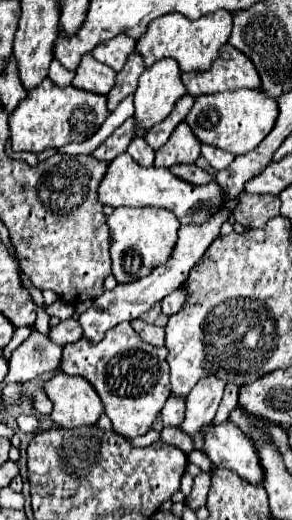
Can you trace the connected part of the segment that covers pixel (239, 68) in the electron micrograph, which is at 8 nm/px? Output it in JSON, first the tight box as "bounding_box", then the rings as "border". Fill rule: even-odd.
{"bounding_box":[181,45,261,97],"border":[[[223,45],[221,55],[213,61],[211,69],[205,73],[183,73],[181,75],[187,93],[197,97],[201,93],[219,93],[235,89],[259,89],[261,79],[257,69],[239,49],[233,45]]]}

